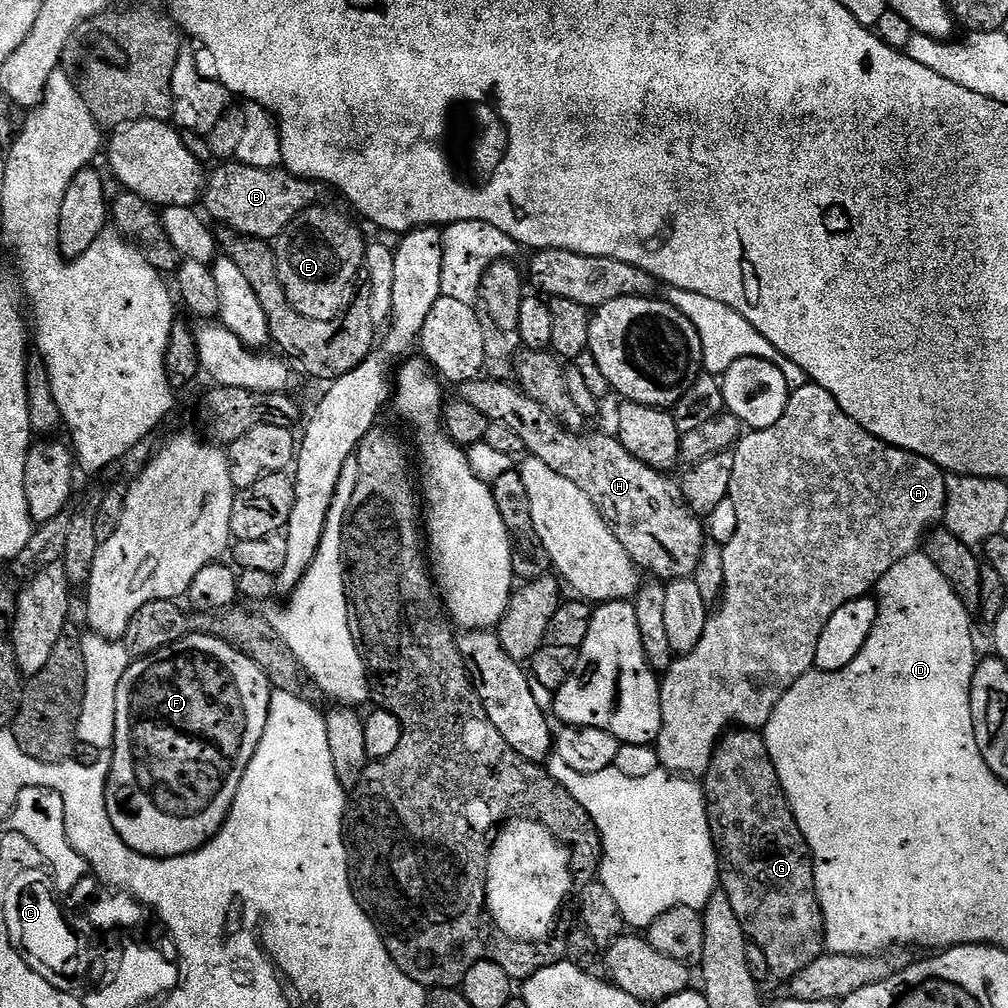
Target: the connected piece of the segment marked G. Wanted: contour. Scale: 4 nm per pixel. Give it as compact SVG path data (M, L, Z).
M729 730L720 737L716 745L716 752L712 755L712 761L708 771L702 777L704 797L708 799L708 825L712 827L712 838L716 844L716 853L719 856L719 887L730 898L730 906L734 906L734 914L738 922L742 922L742 930L747 934L749 941L766 954L766 966L773 977L777 976L780 982L787 982L798 970L806 970L810 962L814 962L819 956L825 955L824 942L824 915L820 899L816 893L816 867L812 864L812 851L802 834L802 830L796 821L796 815L792 813L790 802L782 790L782 782L774 770L774 762L770 758L770 750L766 750L766 742L763 735L756 730Z

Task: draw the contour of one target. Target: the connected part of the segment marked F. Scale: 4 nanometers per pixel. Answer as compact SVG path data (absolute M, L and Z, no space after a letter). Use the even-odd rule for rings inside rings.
M193 631L180 639L179 647L192 649L182 653L181 656L157 654L133 659L129 664L118 692L116 742L110 749L112 769L108 772L108 789L106 790L106 810L110 814L110 822L114 822L114 830L118 830L118 838L122 838L122 842L126 842L126 846L130 846L130 850L143 856L157 856L160 860L196 852L198 849L206 847L220 832L220 827L232 809L232 803L238 794L242 778L246 774L246 766L250 766L250 758L254 758L254 754L262 742L262 734L268 725L268 711L274 691L264 671L249 656L242 654L237 648L226 642Z

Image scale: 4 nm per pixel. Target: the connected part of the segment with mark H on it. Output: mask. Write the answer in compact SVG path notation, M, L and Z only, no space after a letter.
M491 378L471 380L459 385L458 396L481 411L489 422L514 430L525 442L527 455L531 459L546 462L550 470L558 470L562 478L570 478L570 482L574 482L574 486L578 486L578 490L582 490L582 494L586 494L586 498L598 506L602 518L606 518L610 530L614 530L614 538L626 546L626 554L630 554L637 568L645 573L652 572L648 574L661 582L695 577L704 553L706 524L697 513L690 511L679 483L675 479L671 480L673 477L669 473L654 470L646 466L646 462L638 462L638 458L634 458L634 454L630 454L630 450L626 450L626 446L622 446L615 435L584 436L580 432L570 431L515 383Z

